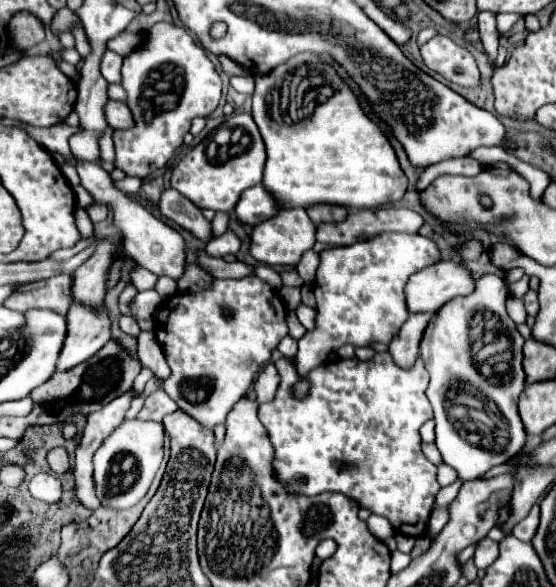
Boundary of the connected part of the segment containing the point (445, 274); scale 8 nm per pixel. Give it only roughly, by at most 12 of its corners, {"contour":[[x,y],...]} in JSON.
{"contour":[[437,261],[405,285],[409,313],[433,313],[473,291],[471,273]]}

